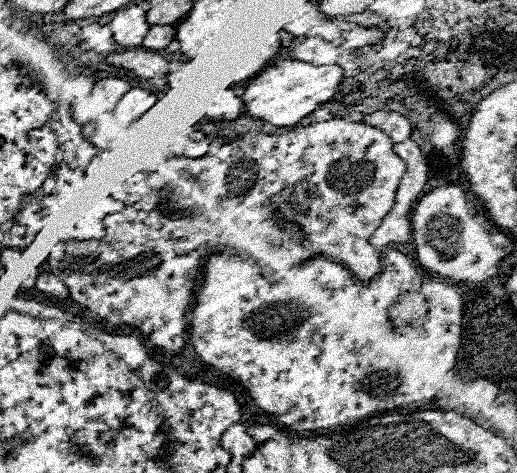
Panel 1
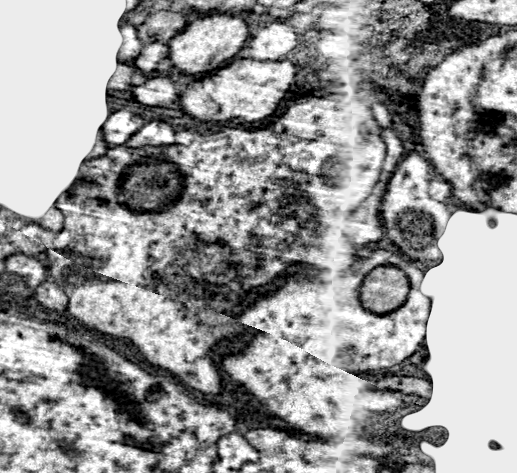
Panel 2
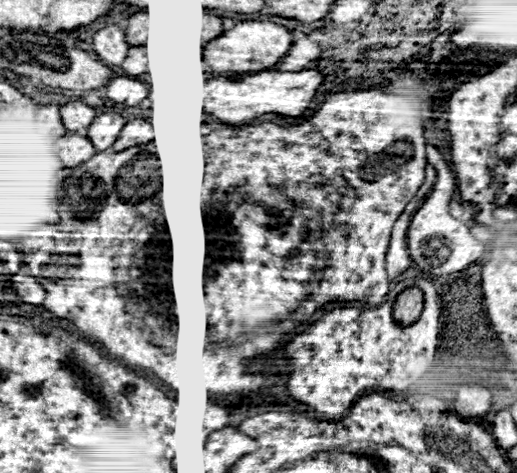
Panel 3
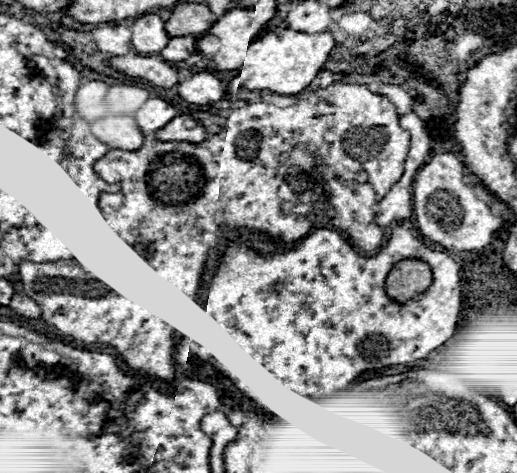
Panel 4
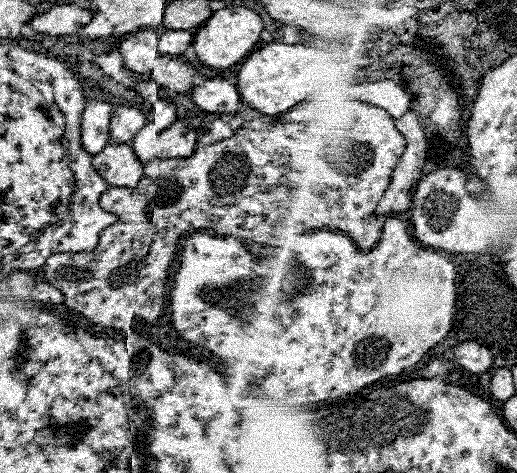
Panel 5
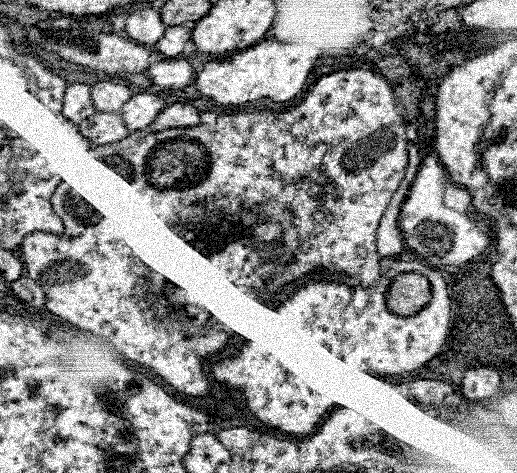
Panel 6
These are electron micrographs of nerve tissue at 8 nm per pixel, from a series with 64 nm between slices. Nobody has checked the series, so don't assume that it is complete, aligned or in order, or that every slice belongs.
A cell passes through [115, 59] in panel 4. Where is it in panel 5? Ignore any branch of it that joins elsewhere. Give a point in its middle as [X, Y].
[160, 71]

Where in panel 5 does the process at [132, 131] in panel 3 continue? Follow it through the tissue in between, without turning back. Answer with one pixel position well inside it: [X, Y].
[180, 141]

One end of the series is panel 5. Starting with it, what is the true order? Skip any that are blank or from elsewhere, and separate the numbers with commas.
5, 1, 4, 2, 6, 3

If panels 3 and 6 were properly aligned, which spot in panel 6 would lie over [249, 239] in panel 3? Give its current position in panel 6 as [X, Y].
[243, 226]

